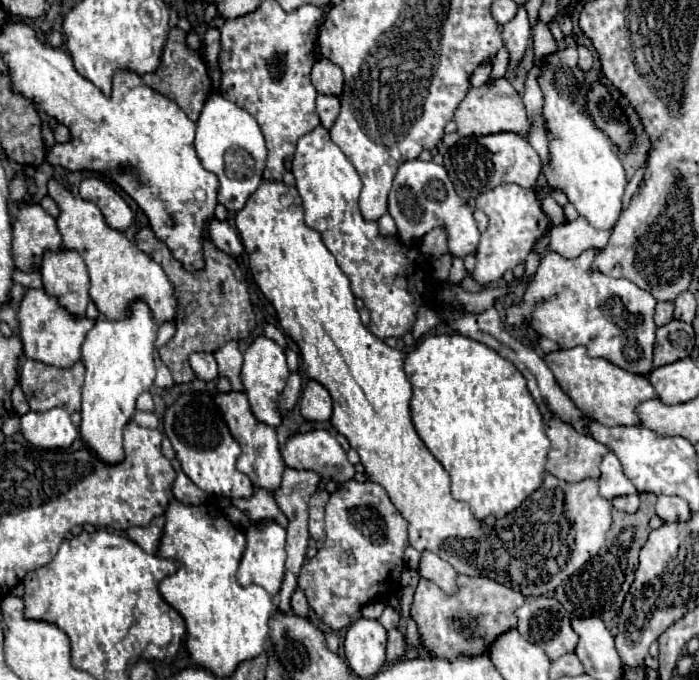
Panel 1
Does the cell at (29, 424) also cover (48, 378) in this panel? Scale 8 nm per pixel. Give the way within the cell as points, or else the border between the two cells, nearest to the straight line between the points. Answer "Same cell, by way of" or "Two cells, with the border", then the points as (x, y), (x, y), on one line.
Two cells, with the border (31, 411), (37, 413), (44, 413), (48, 410), (51, 410), (52, 408), (62, 407), (65, 408), (69, 413), (71, 413)

